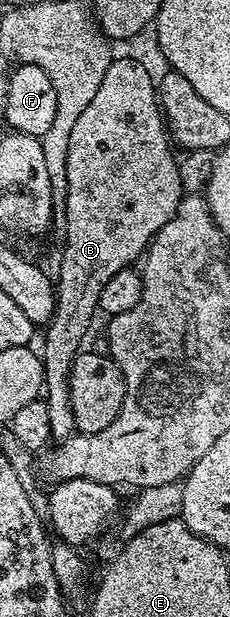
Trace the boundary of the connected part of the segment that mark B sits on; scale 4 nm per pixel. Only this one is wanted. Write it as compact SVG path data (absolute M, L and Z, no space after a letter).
M114 56L96 96L80 114L68 138L67 234L62 245L63 260L60 263L60 278L56 283L54 314L45 323L46 343L41 350L42 367L46 373L44 401L48 408L51 439L61 440L75 433L74 417L70 411L70 368L74 363L74 355L83 349L82 341L90 330L90 321L94 314L99 313L98 301L104 284L108 284L116 272L133 267L143 257L154 233L168 220L172 220L176 208L182 202L182 174L178 171L173 152L166 119L158 105L155 75L150 75L149 68L134 58Z

